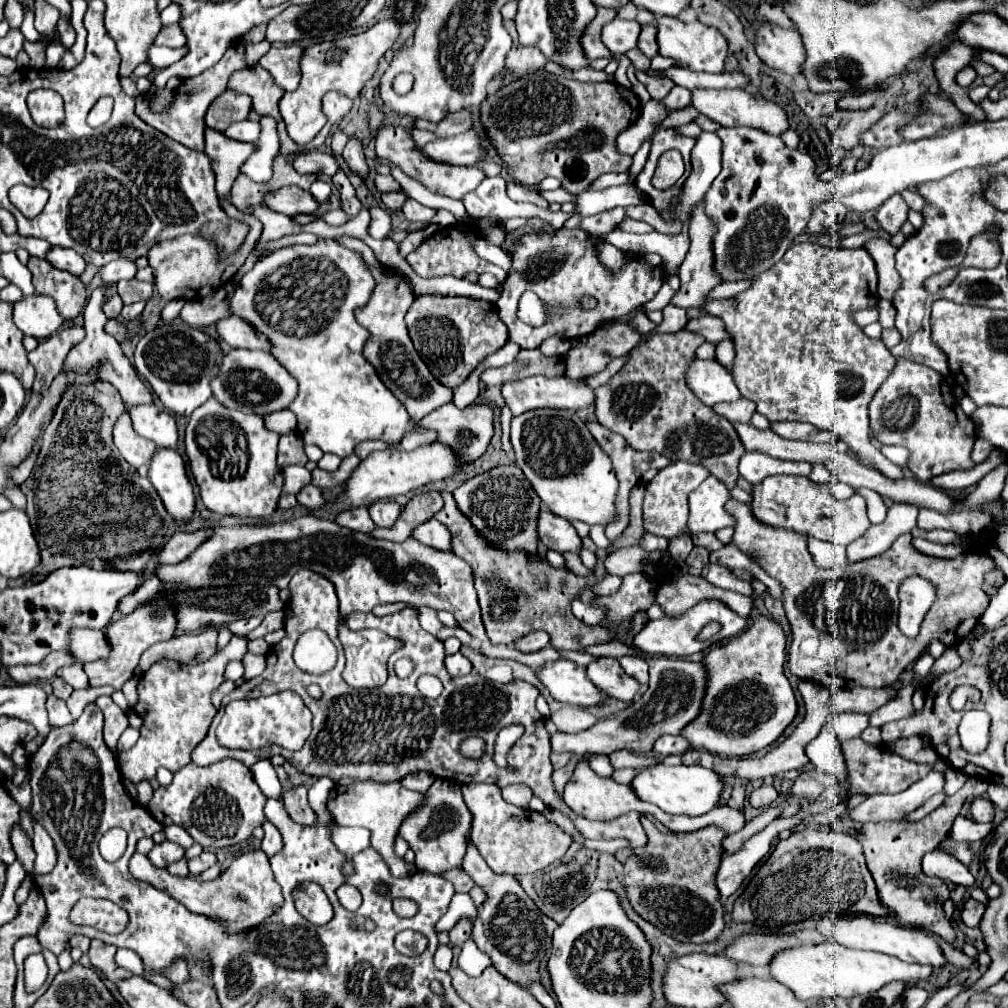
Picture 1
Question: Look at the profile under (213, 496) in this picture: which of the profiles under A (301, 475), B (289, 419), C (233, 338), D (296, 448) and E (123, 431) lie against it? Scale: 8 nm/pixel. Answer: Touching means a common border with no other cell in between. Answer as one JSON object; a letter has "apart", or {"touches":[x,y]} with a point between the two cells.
{"A":{"touches":[283,481]},"B":{"touches":[267,428]},"C":"apart","D":{"touches":[277,454]},"E":"apart"}

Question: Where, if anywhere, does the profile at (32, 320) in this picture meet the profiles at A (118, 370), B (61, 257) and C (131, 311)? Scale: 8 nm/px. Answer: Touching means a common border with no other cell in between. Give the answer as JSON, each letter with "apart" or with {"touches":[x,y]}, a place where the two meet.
{"A":"apart","B":"apart","C":"apart"}

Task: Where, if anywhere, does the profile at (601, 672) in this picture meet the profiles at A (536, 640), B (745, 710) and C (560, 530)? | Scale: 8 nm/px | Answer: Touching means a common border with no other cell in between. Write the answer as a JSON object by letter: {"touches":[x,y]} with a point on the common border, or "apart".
{"A":"apart","B":"apart","C":"apart"}

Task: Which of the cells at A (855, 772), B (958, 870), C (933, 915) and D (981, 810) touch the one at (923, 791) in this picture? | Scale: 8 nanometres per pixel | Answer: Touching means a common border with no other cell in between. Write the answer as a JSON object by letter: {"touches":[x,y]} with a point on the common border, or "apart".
{"A":{"touches":[909,786]},"B":"apart","C":{"touches":[882,821]},"D":"apart"}

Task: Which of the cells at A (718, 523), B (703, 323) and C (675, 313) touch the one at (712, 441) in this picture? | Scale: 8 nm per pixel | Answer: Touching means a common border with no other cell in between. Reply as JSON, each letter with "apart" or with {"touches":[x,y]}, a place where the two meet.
{"A":{"touches":[720,481]},"B":{"touches":[696,332]},"C":{"touches":[669,332]}}

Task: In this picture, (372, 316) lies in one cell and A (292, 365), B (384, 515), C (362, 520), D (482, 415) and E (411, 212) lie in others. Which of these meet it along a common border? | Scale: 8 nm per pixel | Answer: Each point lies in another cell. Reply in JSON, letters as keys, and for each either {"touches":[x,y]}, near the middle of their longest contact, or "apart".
{"A":{"touches":[368,360]},"B":"apart","C":"apart","D":{"touches":[433,410]},"E":"apart"}

